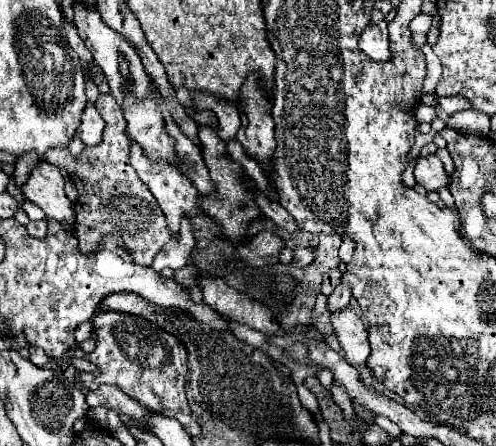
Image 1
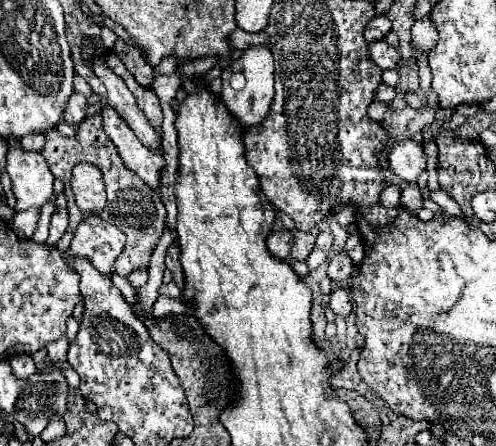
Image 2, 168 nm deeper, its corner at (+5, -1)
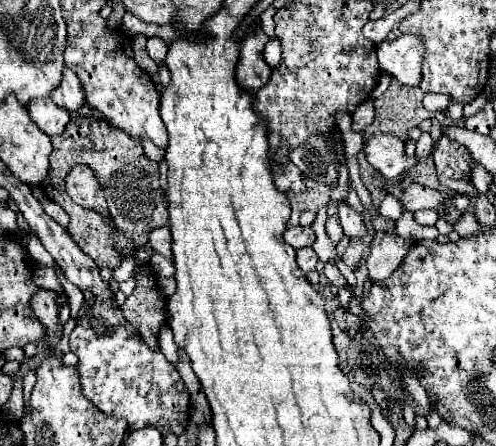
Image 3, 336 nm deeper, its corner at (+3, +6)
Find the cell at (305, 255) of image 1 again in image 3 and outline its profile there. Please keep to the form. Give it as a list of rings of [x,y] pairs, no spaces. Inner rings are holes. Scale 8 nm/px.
[[[329,217],[329,219],[327,219],[327,235],[329,235],[329,239],[333,241],[333,245],[337,245],[337,243],[341,241],[343,229],[341,229],[337,217]]]

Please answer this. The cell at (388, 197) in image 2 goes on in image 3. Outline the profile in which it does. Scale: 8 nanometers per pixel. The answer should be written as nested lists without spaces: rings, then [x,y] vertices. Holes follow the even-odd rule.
[[[387,193],[387,195],[383,197],[381,205],[379,205],[379,213],[381,213],[383,217],[387,217],[387,219],[397,221],[399,215],[401,215],[401,203],[399,203],[399,199],[397,199],[395,195]]]

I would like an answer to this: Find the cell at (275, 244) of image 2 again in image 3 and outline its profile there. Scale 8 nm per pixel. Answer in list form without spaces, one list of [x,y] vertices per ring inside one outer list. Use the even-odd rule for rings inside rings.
[[[287,227],[287,231],[283,233],[283,239],[285,243],[289,243],[293,249],[299,249],[299,247],[307,247],[307,245],[313,245],[315,241],[315,233],[309,229],[309,227]]]

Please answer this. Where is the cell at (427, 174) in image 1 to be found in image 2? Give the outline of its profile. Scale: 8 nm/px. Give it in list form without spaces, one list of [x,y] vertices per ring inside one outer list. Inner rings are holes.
[[[413,140],[393,144],[389,152],[389,170],[407,182],[417,180],[417,176],[425,170],[423,148]]]

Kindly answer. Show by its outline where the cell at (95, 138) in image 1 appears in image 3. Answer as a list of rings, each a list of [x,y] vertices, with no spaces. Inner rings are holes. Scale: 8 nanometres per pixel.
[[[65,69],[63,73],[63,81],[59,85],[59,89],[55,89],[55,93],[51,95],[51,99],[67,109],[67,111],[79,111],[85,105],[85,93],[83,93],[83,85],[79,81],[79,77],[75,75],[75,71]]]

